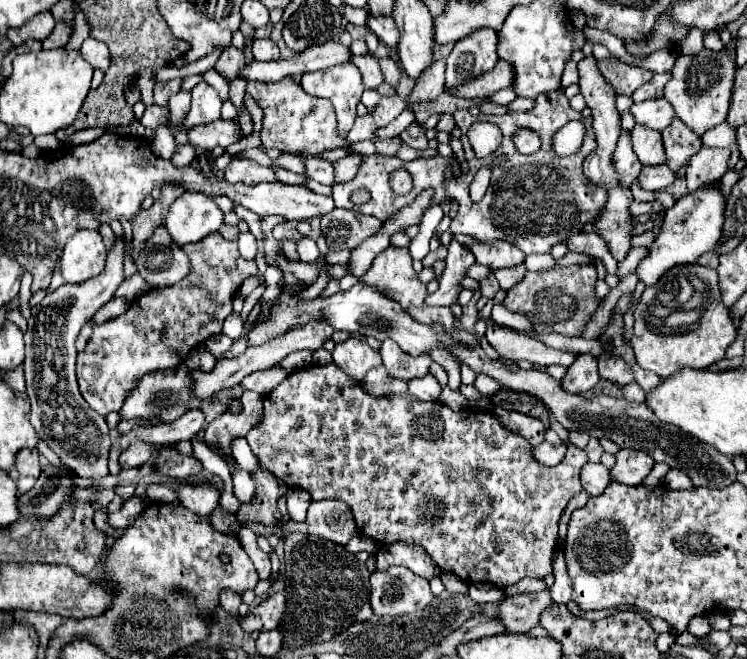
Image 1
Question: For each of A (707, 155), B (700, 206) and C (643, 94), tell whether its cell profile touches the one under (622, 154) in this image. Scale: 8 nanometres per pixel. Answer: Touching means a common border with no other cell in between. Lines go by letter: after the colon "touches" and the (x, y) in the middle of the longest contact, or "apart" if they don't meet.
A: apart
B: apart
C: apart

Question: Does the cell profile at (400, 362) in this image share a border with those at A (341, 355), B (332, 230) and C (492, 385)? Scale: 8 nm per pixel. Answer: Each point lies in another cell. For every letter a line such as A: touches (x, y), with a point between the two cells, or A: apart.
A: touches (380, 357)
B: apart
C: apart

